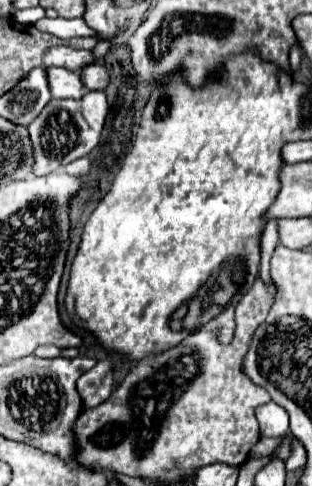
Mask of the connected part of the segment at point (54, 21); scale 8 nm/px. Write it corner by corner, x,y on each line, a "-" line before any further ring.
42,18
34,24
42,32
50,32
62,40
70,40
76,36
96,36
94,30
90,30
84,22
84,18
78,20
64,20
64,18

